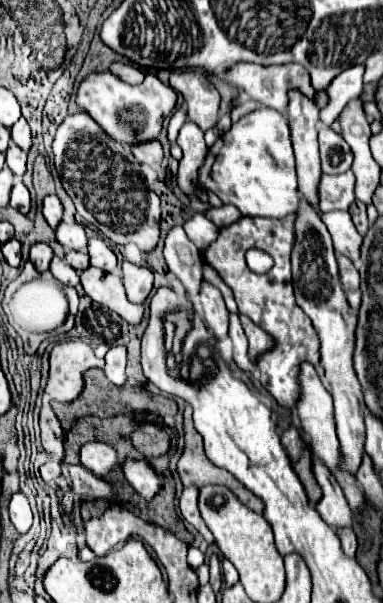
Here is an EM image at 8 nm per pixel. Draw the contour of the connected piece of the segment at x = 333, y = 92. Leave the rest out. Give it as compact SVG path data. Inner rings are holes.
M353 65L349 69L345 69L343 73L339 73L327 87L329 103L321 109L321 123L332 125L332 129L336 133L340 132L337 117L351 99L361 95L361 89L363 89L363 65Z

